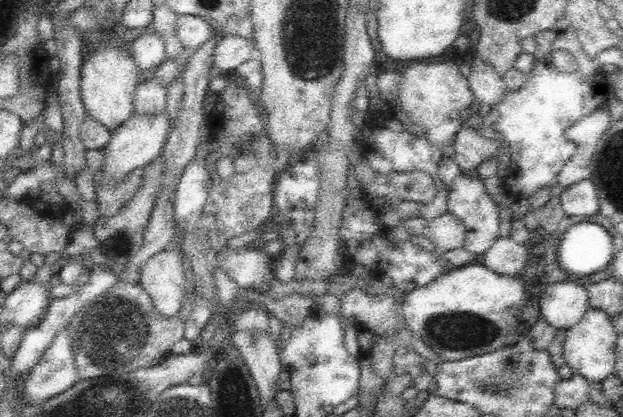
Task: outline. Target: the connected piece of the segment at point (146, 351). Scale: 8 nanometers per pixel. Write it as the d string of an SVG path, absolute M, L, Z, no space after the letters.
M118 281L109 287L106 293L99 295L89 306L83 307L68 324L74 352L74 363L81 380L99 378L113 374L113 368L119 370L115 374L135 372L140 368L149 368L165 360L175 349L178 340L184 338L184 323L178 315L165 318L155 309L149 294L139 282Z

